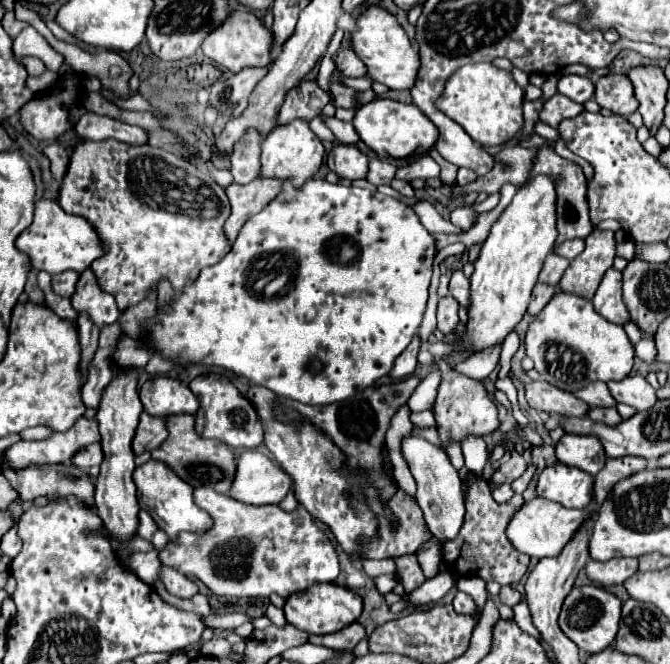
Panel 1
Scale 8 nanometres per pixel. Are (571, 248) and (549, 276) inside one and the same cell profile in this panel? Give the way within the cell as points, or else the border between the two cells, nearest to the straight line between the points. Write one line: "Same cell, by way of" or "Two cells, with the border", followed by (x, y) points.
Two cells, with the border (552, 253), (556, 254), (557, 256), (562, 256), (563, 258), (566, 258), (570, 261)

